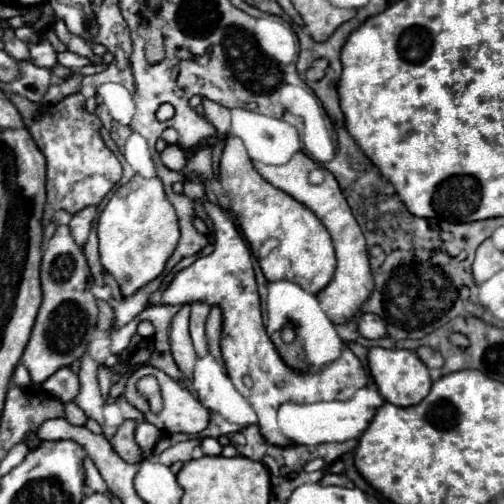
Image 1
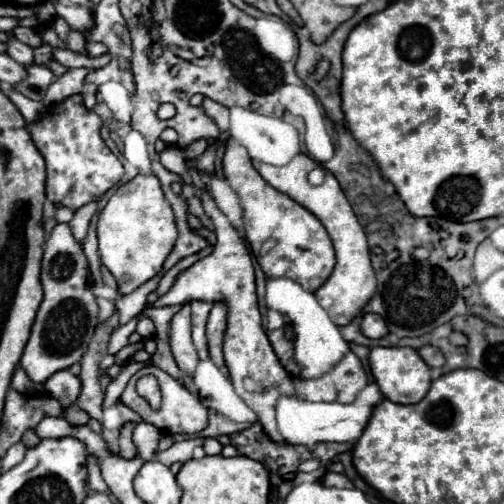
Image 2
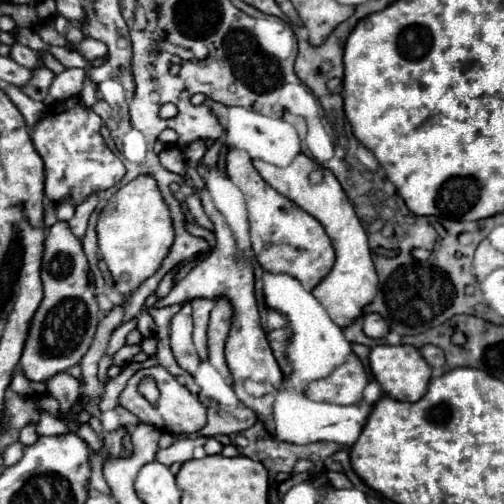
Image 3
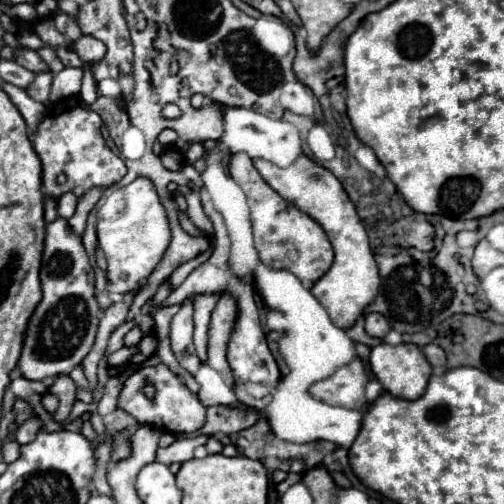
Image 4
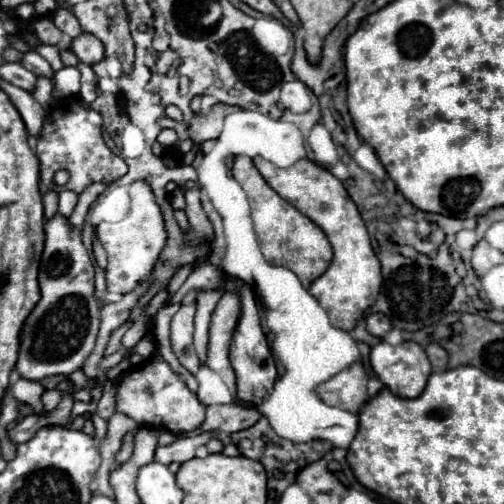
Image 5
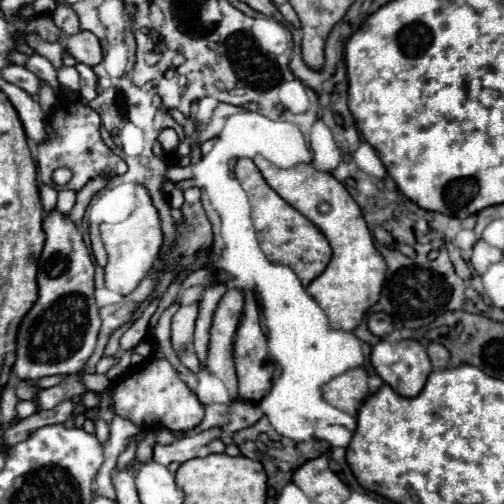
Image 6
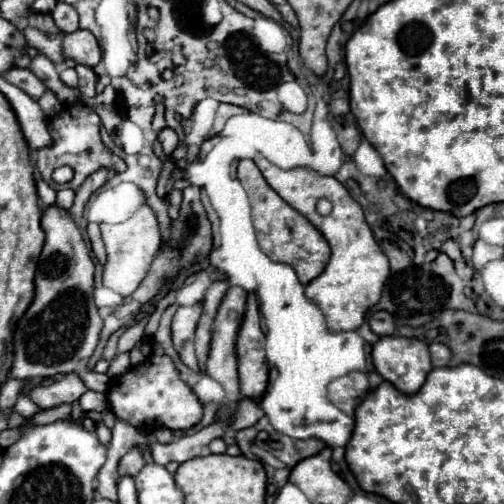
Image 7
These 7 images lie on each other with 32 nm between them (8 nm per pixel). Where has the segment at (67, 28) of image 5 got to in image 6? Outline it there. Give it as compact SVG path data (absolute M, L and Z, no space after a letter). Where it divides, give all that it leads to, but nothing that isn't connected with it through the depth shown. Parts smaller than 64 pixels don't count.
M58 4L56 10L52 12L52 18L54 18L54 24L64 32L64 34L76 34L80 32L80 26L78 26L78 16L76 12L72 10L72 6L68 4Z

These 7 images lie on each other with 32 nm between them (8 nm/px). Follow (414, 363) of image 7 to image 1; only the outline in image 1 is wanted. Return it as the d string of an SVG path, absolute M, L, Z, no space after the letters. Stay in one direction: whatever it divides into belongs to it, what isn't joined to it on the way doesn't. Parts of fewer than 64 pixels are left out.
M373 347L368 352L368 366L370 374L374 376L374 382L382 394L384 400L396 404L396 406L412 406L424 400L424 396L430 392L432 380L426 364L416 356L414 350L388 350L388 348Z

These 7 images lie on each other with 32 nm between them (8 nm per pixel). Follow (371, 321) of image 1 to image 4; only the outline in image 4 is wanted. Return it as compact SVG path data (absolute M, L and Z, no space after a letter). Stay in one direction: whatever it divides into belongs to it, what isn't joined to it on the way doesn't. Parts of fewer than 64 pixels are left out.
M368 314L366 316L366 332L376 338L384 338L390 332L390 324L382 314Z

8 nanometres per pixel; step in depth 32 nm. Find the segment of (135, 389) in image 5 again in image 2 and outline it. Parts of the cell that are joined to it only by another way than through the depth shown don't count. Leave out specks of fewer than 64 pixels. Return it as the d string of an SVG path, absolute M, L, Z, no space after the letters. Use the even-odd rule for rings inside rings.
M146 366L146 368L138 370L138 372L130 378L126 390L122 392L120 402L126 404L128 408L132 408L134 412L138 412L144 422L154 424L158 430L168 432L168 434L198 434L198 432L202 432L202 430L206 428L206 424L208 424L208 410L202 406L202 402L200 402L194 394L190 394L178 380L174 380L170 374L166 374L166 372L160 370L158 366ZM144 374L152 374L152 376L156 376L156 380L158 380L158 386L160 386L160 392L162 392L162 404L160 404L158 410L152 410L150 404L136 392L136 382L138 382L138 378L144 376Z

